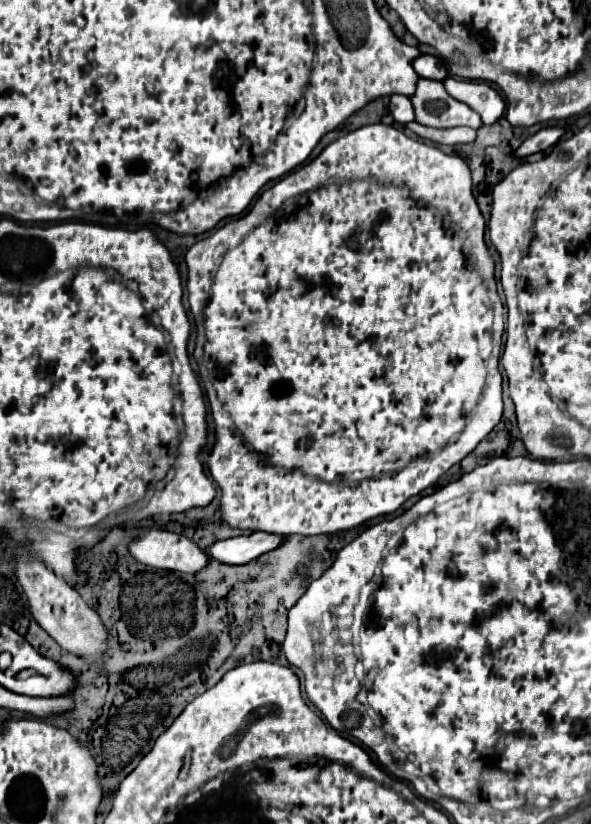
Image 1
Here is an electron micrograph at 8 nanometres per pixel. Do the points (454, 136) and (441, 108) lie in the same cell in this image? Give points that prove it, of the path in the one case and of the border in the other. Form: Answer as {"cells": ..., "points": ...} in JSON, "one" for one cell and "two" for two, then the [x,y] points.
{"cells":"two","points":[[416,121],[418,121],[420,124],[423,124],[424,126],[429,126],[430,128],[450,129],[463,126],[477,131]]}

